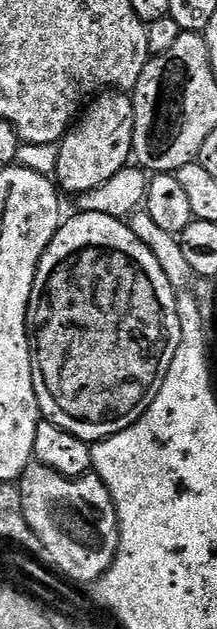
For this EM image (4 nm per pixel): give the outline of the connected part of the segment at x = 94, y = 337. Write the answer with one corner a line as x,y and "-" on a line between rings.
98,212
73,213
73,218
61,225
60,231
46,248
42,260
38,264
38,272
34,280
34,288
28,305
28,320
30,334
34,339
34,353
32,356
32,379
34,392
40,405
43,421
58,424
66,432
78,436
84,442
95,444
104,438
114,436
130,424
134,424
154,404
154,396
158,396
158,388
162,388
162,380
166,380
166,372
170,372
170,363
174,361
174,352
178,352
178,344
182,340
182,324
178,320
178,291
166,280
166,272
162,272
162,264
154,260
154,252
134,236
131,225
127,221
114,216
102,216

